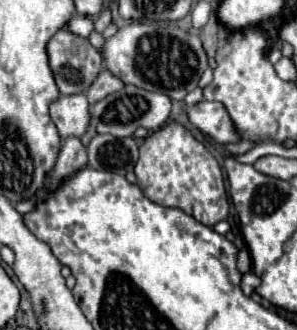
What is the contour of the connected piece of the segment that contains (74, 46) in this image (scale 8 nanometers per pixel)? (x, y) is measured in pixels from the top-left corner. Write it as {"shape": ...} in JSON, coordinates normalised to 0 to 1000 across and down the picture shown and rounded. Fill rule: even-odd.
{"shape":[[[219,88],[192,94],[158,130],[165,197],[205,288],[286,282],[300,252],[347,209],[333,155],[286,118]]]}

